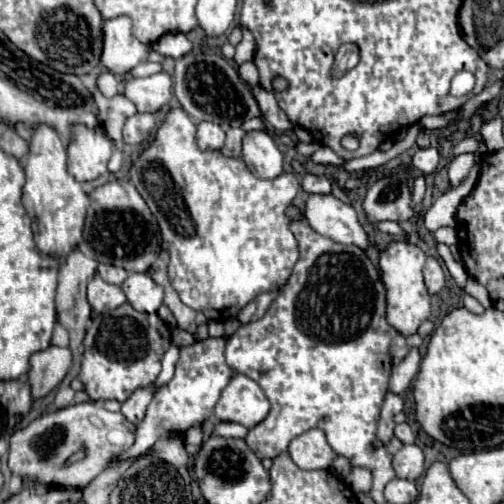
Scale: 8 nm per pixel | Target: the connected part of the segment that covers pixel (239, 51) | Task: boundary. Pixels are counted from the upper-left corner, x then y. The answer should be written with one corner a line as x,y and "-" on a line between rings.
242,29
242,33
244,33
244,39
236,45
236,57
234,57
238,65
244,61
252,61
254,57
254,37
248,29

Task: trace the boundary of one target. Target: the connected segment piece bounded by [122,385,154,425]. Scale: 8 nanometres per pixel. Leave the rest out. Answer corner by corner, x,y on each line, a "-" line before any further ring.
148,385
144,387
144,391
136,391
136,395
130,395
128,401
122,403
122,415
130,421
130,423
140,423
144,419
146,407
154,397
154,387

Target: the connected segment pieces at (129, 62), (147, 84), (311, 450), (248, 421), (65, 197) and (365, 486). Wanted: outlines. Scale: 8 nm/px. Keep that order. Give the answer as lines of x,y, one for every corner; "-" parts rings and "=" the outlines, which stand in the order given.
114,17
102,23
104,47
100,63
112,73
128,73
140,61
146,59
150,47
140,43
130,33
128,17
=
160,71
144,79
130,79
124,85
124,95
136,105
138,113
154,113
172,97
170,75
=
310,429
298,435
290,443
288,453
300,469
328,469
336,459
336,453
326,441
326,433
320,429
=
234,373
214,409
220,421
234,421
248,429
260,423
268,411
270,401
266,399
260,385
242,373
=
36,125
32,129
30,151
24,165
26,183
22,187
22,203
32,217
34,241
40,253
66,257
80,241
84,215
88,209
88,195
82,185
66,171
66,147
50,125
=
352,467
348,477
344,479
348,487
358,495
358,493
368,493
372,487
372,473
364,467

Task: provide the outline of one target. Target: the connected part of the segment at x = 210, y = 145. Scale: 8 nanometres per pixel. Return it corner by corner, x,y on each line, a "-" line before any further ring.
198,123
198,133
196,133
196,141
200,149
222,149
226,139
226,133
220,125
216,123

